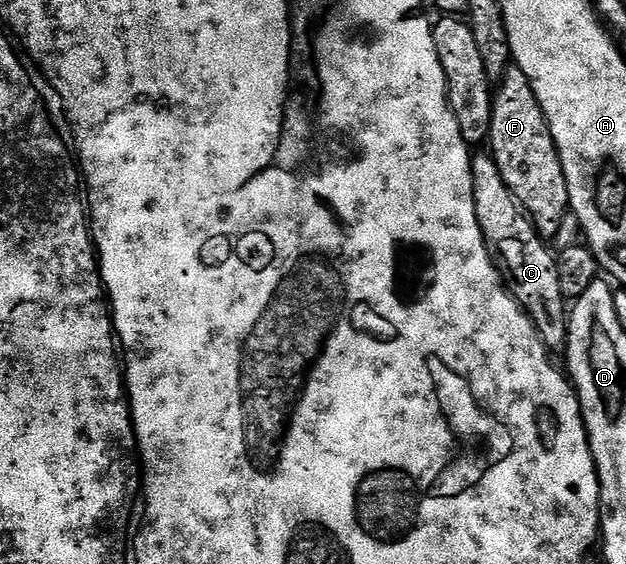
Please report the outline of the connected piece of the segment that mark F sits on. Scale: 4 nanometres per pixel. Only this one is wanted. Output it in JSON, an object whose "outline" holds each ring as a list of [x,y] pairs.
{"outline":[[[516,65],[507,68],[493,96],[494,111],[488,146],[500,168],[500,176],[504,176],[504,184],[508,184],[518,202],[534,219],[539,234],[547,240],[554,240],[571,208],[564,168],[560,164],[548,120],[536,100],[536,92],[532,92],[532,84],[528,84],[528,76],[524,76]]]}

